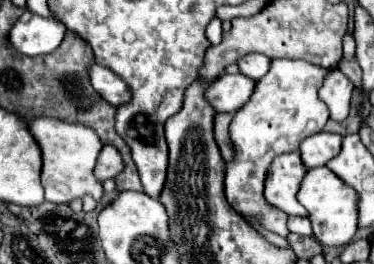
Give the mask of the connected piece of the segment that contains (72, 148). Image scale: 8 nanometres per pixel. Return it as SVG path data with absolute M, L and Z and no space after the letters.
M41 116L41 118L29 118L25 122L35 142L41 148L41 156L43 156L41 182L45 188L45 200L55 204L67 204L69 200L83 198L85 194L91 194L95 200L101 200L103 196L101 182L93 178L93 166L99 150L103 148L97 134L89 126L81 126L79 122L71 124L61 118Z

